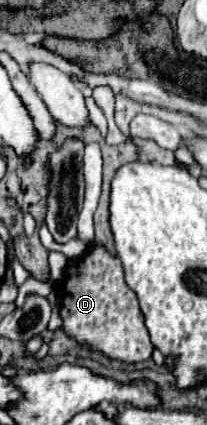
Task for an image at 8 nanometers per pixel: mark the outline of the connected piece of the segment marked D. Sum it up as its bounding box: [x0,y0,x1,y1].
[54,243,152,363]

